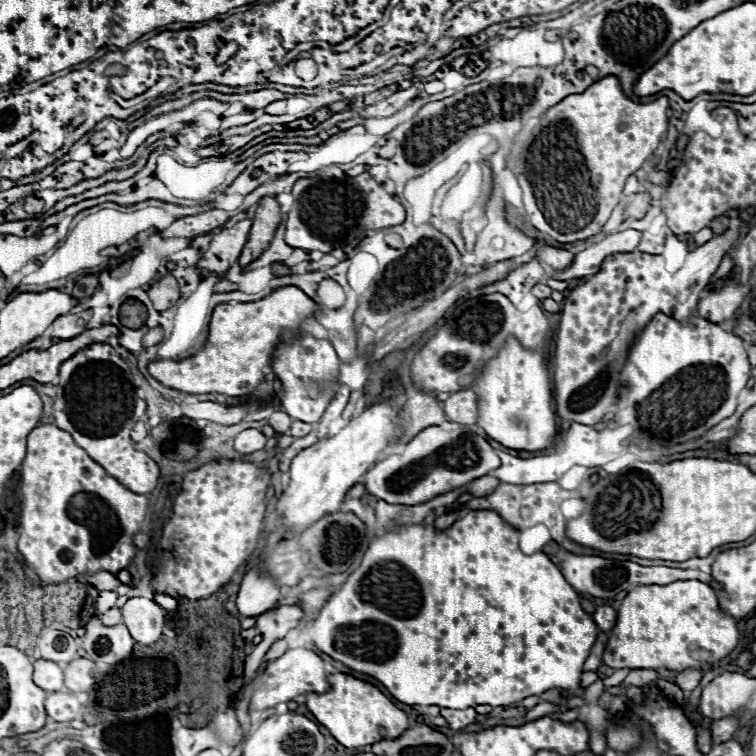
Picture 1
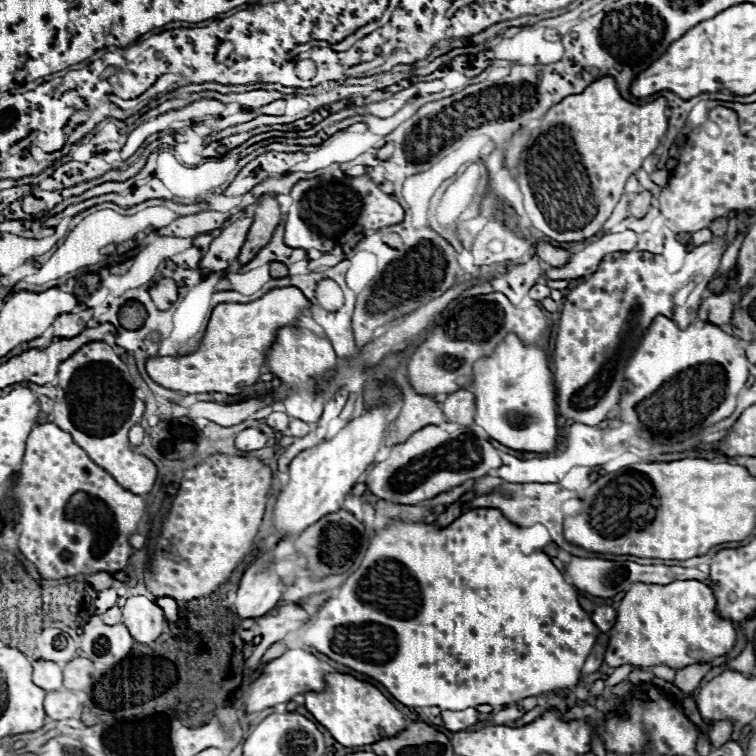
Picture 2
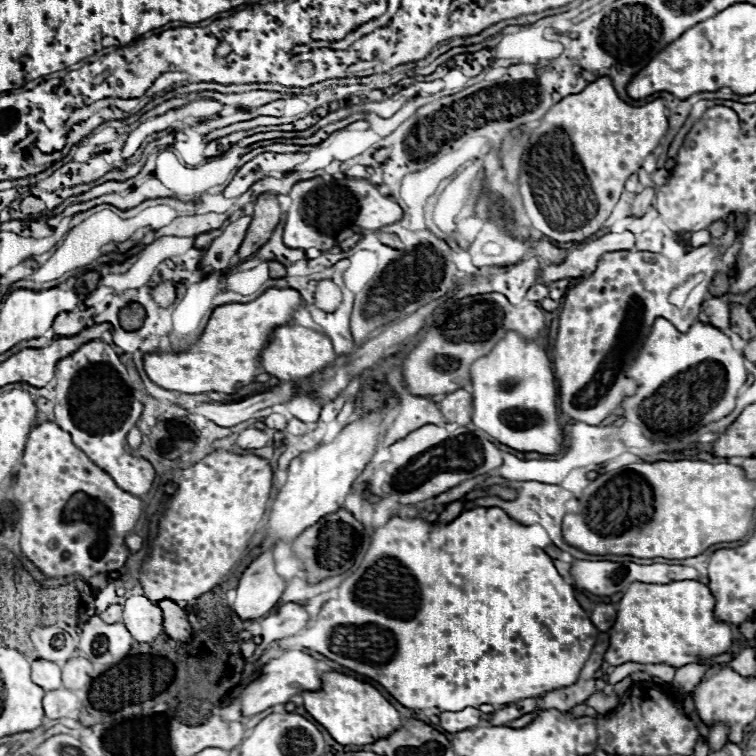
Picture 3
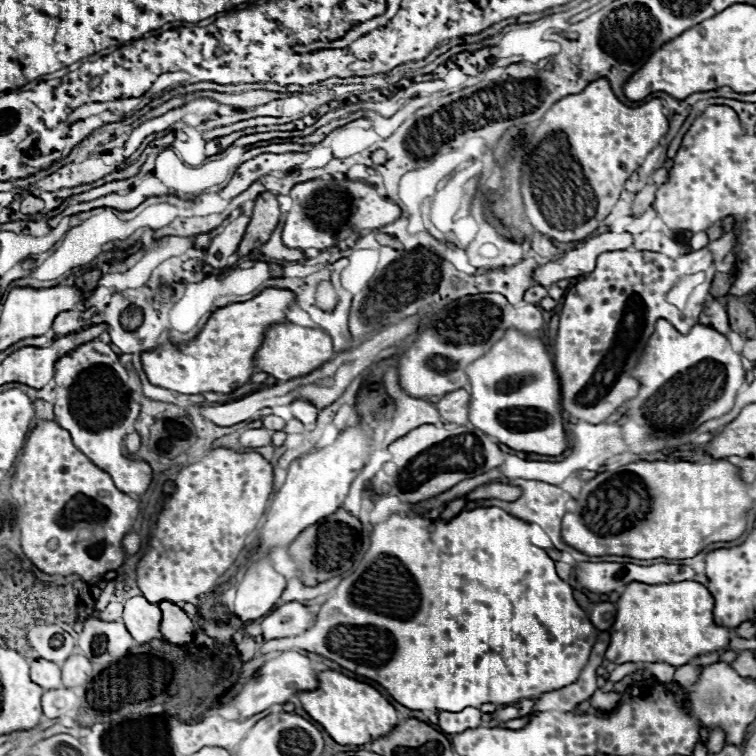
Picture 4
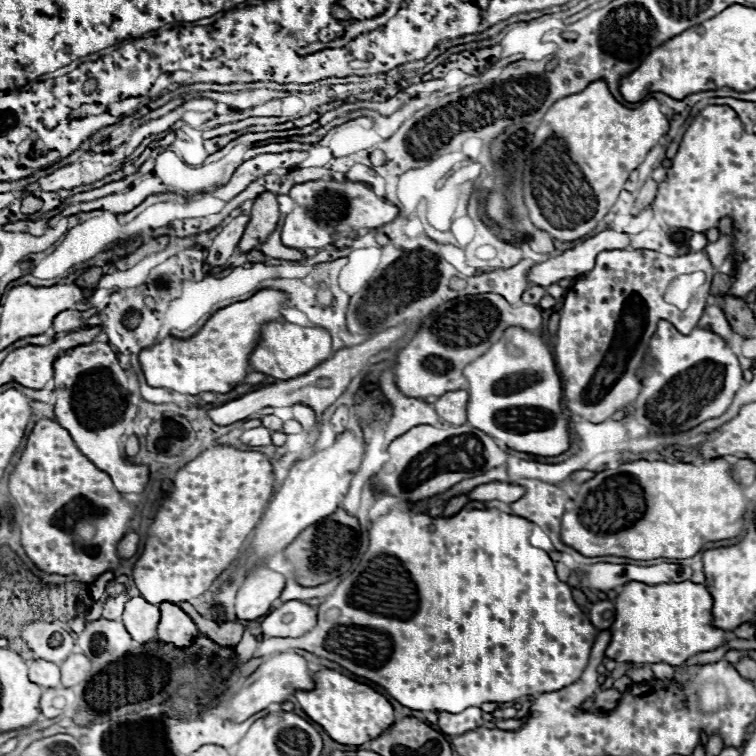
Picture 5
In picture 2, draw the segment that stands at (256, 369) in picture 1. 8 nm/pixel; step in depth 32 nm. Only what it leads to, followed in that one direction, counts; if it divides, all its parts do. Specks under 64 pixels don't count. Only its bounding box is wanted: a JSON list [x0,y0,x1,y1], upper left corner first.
[146,286,310,394]

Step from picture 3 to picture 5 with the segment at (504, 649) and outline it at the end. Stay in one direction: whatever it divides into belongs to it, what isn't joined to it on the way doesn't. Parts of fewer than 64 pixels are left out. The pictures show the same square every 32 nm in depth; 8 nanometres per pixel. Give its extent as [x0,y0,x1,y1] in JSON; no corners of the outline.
[294,508,596,714]

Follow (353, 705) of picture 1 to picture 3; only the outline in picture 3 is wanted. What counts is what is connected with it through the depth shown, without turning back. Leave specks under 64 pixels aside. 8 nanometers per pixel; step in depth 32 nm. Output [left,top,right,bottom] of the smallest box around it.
[304,672,402,746]

